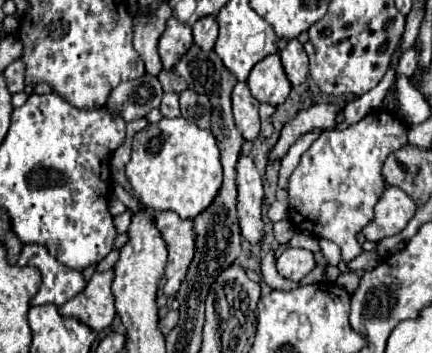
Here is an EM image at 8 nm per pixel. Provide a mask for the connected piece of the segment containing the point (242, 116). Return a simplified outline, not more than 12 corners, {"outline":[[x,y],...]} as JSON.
{"outline":[[247,83],[233,89],[233,117],[241,135],[259,135],[259,101]]}

